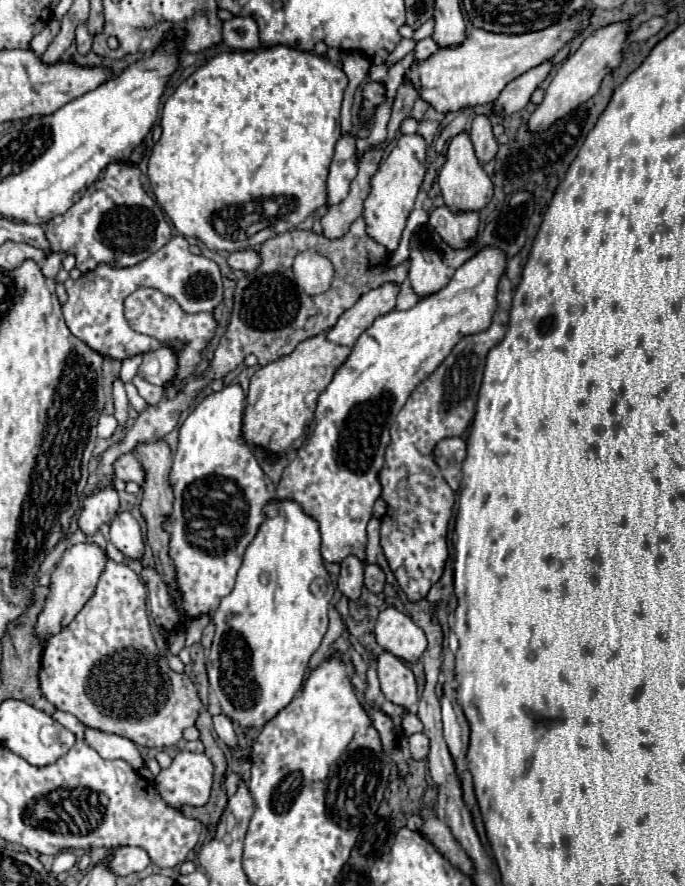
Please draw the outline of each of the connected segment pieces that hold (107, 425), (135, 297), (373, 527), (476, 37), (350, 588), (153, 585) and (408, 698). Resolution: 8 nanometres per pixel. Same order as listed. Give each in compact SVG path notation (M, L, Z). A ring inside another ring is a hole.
M103 414L99 418L99 424L97 424L99 438L111 438L115 434L115 430L117 430L117 420L113 416L109 416L109 414Z
M139 288L125 300L125 320L135 332L153 336L163 344L175 342L175 340L181 342L181 346L175 348L177 372L169 386L179 386L179 384L183 384L183 380L187 380L189 376L195 374L197 364L201 362L201 352L209 346L209 342L213 340L215 330L217 330L217 320L213 316L213 312L189 314L171 296L165 296L163 292L159 292L155 288Z
M373 518L367 526L367 558L365 564L377 564L383 572L389 574L389 565L379 546L379 518Z
M585 10L571 18L571 22L559 22L559 26L549 26L547 30L521 36L491 34L475 28L463 44L439 48L427 60L415 62L411 70L407 70L405 82L413 84L419 90L419 98L431 104L439 114L457 112L479 104L491 104L499 98L499 94L511 80L531 70L533 66L553 58L567 40L571 40L581 28L587 26L587 18L589 12ZM579 16L583 18L581 22Z
M355 556L345 558L341 562L341 574L339 574L339 590L349 600L359 600L363 588L363 562Z
M143 568L141 578L145 580L147 590L149 590L151 614L153 614L153 620L155 620L157 628L161 632L173 632L175 630L173 626L179 624L179 614L173 610L173 602L171 602L167 586L163 584L163 580L159 578L159 574L155 570Z
M383 652L377 662L377 676L385 698L405 710L417 702L417 684L413 672L393 654Z

